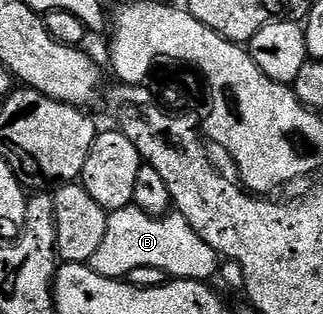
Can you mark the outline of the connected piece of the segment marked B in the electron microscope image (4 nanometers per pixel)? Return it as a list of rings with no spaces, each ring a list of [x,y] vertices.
[[[129,207],[111,210],[107,219],[106,236],[88,264],[95,273],[104,278],[116,280],[127,278],[128,273],[138,267],[154,267],[162,270],[172,279],[207,282],[212,279],[208,277],[214,276],[216,273],[216,261],[218,262],[218,255],[193,231],[190,223],[186,223],[186,219],[179,213],[172,211],[162,217],[151,217],[146,215],[146,211]]]

